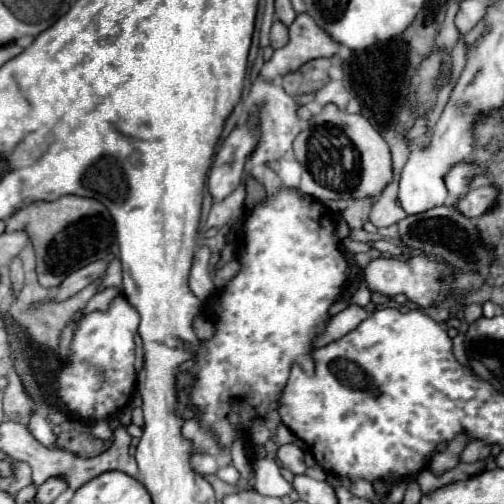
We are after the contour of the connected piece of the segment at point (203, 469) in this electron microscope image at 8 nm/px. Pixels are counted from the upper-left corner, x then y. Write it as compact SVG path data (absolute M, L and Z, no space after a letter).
M193 455L191 457L191 467L199 475L211 475L211 473L217 473L219 463L211 455Z

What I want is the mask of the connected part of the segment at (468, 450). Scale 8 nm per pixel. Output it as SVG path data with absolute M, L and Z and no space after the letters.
M469 441L469 445L463 449L463 453L461 453L461 461L463 463L475 463L475 461L481 461L481 459L485 459L487 455L489 455L489 451L491 451L491 447L489 445L485 445L483 441Z

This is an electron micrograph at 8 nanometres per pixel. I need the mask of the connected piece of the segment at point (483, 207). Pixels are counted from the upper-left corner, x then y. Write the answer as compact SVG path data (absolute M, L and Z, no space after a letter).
M485 185L485 187L469 189L469 193L459 199L457 207L459 207L459 211L463 211L463 215L481 217L487 211L491 211L495 207L495 203L497 203L497 187Z

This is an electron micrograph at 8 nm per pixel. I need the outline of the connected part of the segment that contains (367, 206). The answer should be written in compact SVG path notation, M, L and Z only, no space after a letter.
M363 197L363 199L355 199L351 201L351 205L341 213L343 219L347 221L347 225L351 229L361 229L365 221L369 221L369 211L373 205L375 197Z

